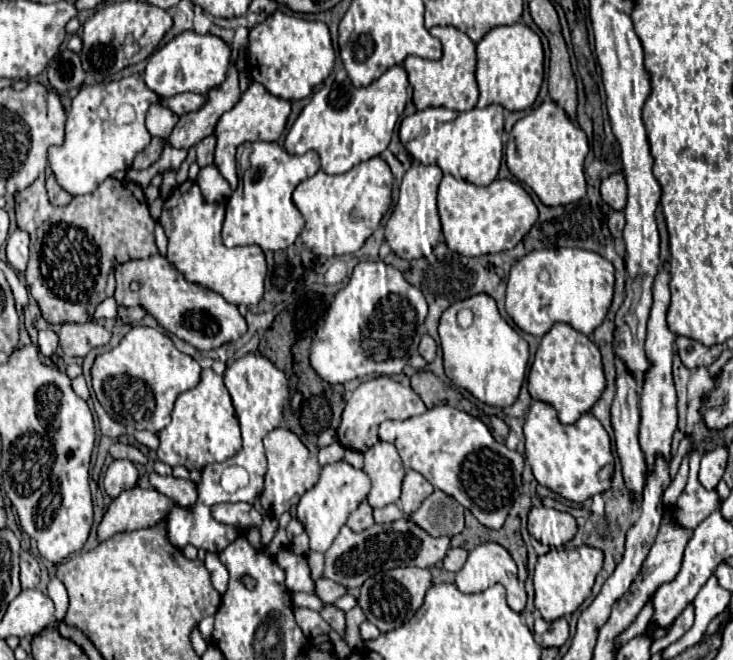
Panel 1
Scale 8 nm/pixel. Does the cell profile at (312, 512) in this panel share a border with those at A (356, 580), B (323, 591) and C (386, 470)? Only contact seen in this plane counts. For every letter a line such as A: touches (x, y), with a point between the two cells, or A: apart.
A: touches (335, 537)
B: apart
C: touches (370, 482)

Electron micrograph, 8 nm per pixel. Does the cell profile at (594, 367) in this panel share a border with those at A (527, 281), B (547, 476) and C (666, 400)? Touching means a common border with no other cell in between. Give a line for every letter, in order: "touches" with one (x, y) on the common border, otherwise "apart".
A: touches (570, 325)
B: touches (557, 412)
C: apart

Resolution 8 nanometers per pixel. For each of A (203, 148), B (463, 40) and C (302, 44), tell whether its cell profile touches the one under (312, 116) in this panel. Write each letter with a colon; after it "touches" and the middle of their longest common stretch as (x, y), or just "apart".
A: apart
B: touches (408, 80)
C: touches (315, 89)

